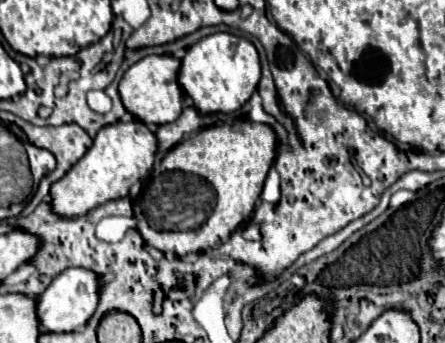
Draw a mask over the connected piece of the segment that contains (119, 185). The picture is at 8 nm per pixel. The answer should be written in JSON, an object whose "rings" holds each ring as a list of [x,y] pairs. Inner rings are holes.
{"rings":[[[140,121],[102,127],[88,153],[50,187],[52,213],[66,219],[78,219],[98,205],[126,197],[130,187],[150,173],[156,149],[154,133]]]}

